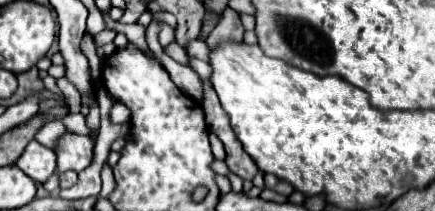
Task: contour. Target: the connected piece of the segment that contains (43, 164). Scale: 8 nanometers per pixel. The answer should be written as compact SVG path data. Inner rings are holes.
M32 140L18 158L16 166L24 170L34 182L46 182L56 170L56 154L40 142Z

